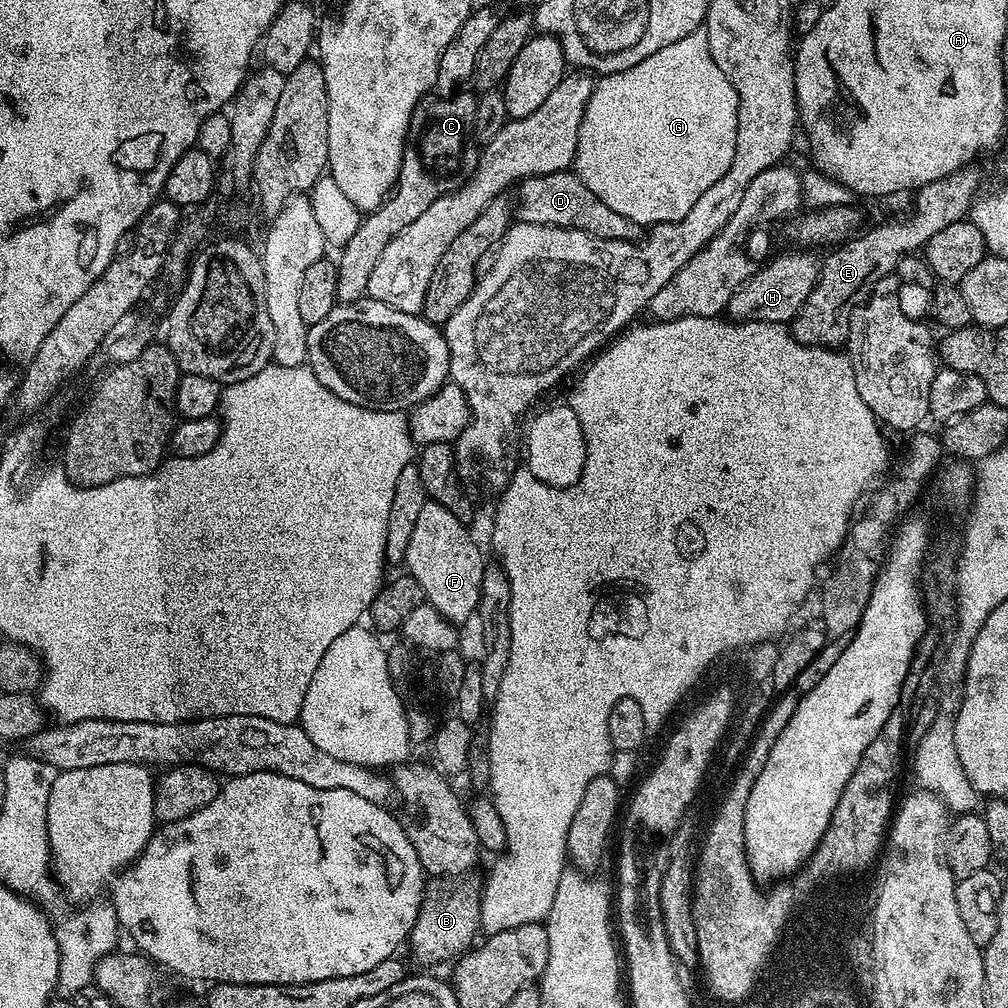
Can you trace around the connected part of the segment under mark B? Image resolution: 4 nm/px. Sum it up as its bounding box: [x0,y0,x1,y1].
[410,874,482,964]

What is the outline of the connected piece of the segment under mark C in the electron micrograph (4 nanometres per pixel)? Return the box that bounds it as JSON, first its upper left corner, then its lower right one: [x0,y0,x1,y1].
[336,90,481,304]

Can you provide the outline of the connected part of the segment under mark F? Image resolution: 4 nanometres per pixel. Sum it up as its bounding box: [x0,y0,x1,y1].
[403,499,486,626]

